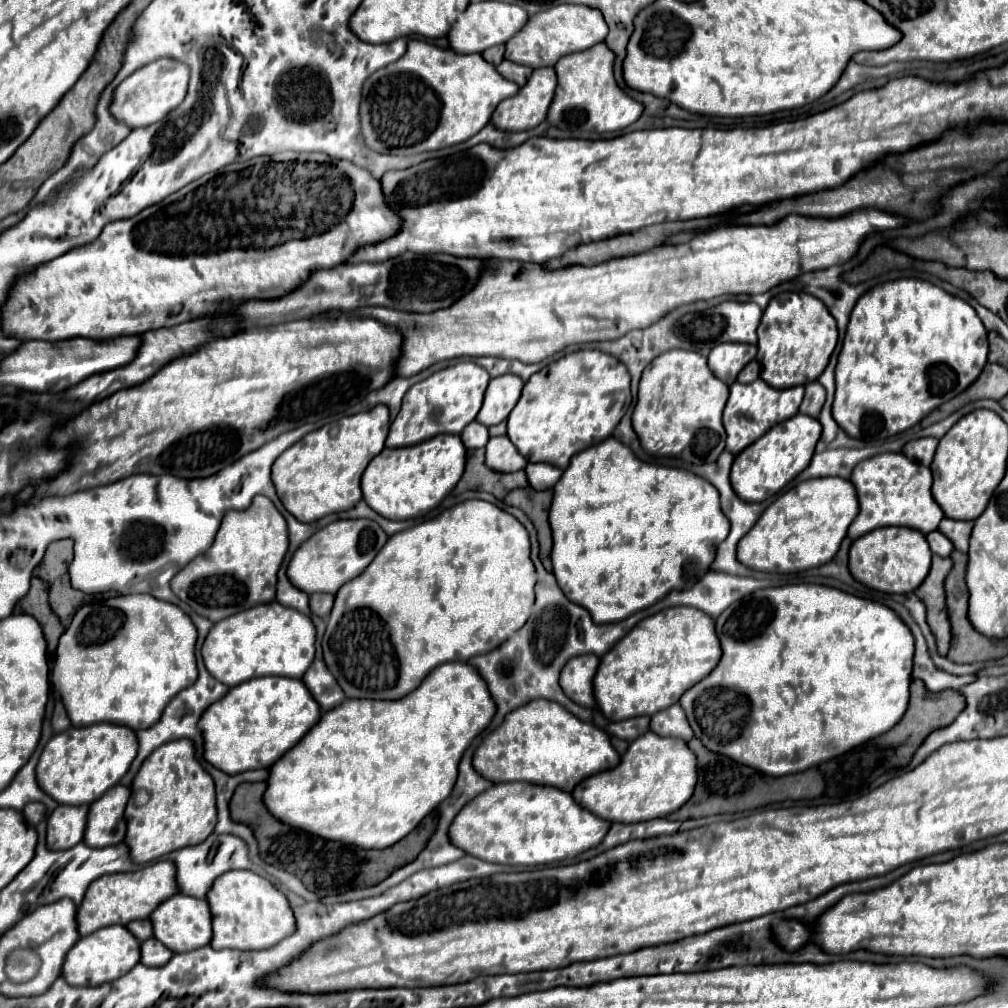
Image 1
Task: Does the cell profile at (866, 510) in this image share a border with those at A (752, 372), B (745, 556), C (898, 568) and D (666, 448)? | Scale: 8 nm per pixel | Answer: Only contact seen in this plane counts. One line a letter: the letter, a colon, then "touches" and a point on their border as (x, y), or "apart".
A: apart
B: touches (857, 503)
C: touches (892, 525)
D: apart

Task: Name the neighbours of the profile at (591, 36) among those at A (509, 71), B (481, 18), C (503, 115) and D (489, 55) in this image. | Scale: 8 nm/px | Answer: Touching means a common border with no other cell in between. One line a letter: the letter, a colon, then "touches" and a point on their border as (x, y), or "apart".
A: touches (519, 64)
B: touches (516, 32)
C: touches (543, 67)
D: touches (504, 51)

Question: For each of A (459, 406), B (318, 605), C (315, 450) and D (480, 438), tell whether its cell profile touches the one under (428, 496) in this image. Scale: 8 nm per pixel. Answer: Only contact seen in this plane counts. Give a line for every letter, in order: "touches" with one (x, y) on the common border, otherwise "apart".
A: touches (423, 440)
B: apart
C: touches (364, 471)
D: touches (462, 442)

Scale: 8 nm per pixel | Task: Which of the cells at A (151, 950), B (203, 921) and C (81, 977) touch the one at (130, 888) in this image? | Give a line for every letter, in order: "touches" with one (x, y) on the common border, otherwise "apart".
A: apart
B: touches (161, 902)
C: touches (104, 927)

